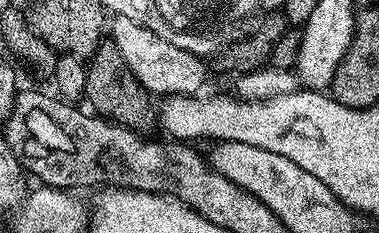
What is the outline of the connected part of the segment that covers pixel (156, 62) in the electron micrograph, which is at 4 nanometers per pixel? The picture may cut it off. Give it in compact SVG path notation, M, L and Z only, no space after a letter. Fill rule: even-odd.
M117 16L114 21L114 24L113 21L111 24L111 43L119 50L119 54L123 54L123 62L127 62L131 74L135 74L135 78L145 87L146 92L161 92L160 94L170 96L195 96L202 91L200 88L205 84L206 64L202 57L188 52L186 48L180 48L160 31L131 18Z

